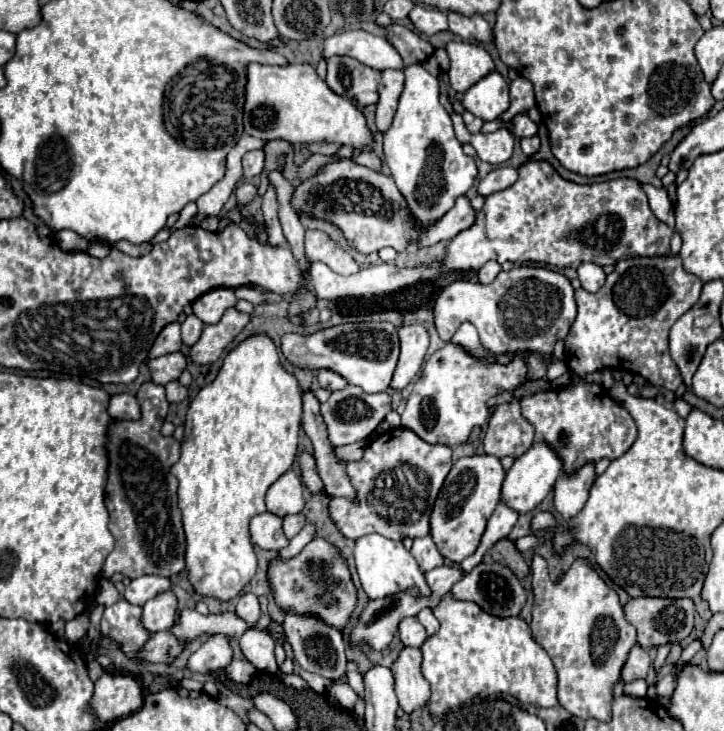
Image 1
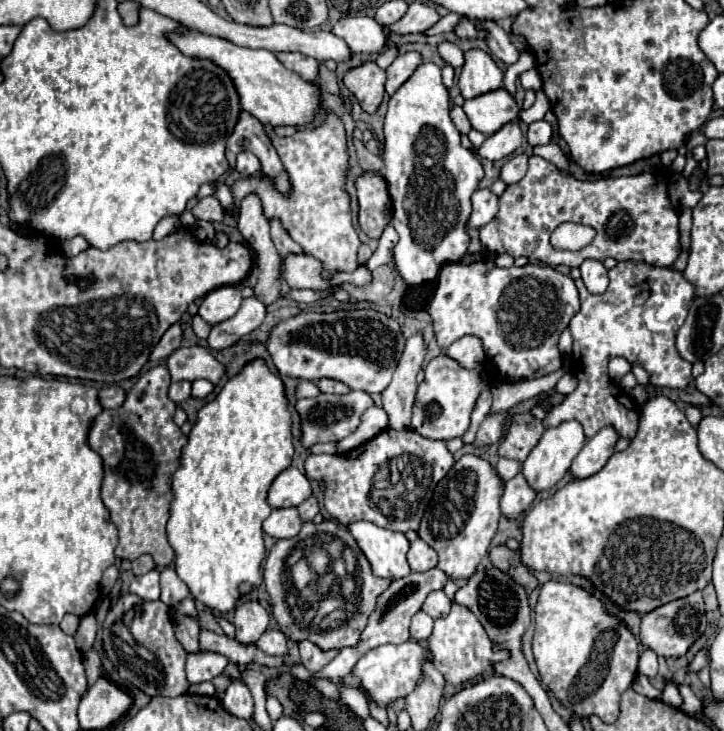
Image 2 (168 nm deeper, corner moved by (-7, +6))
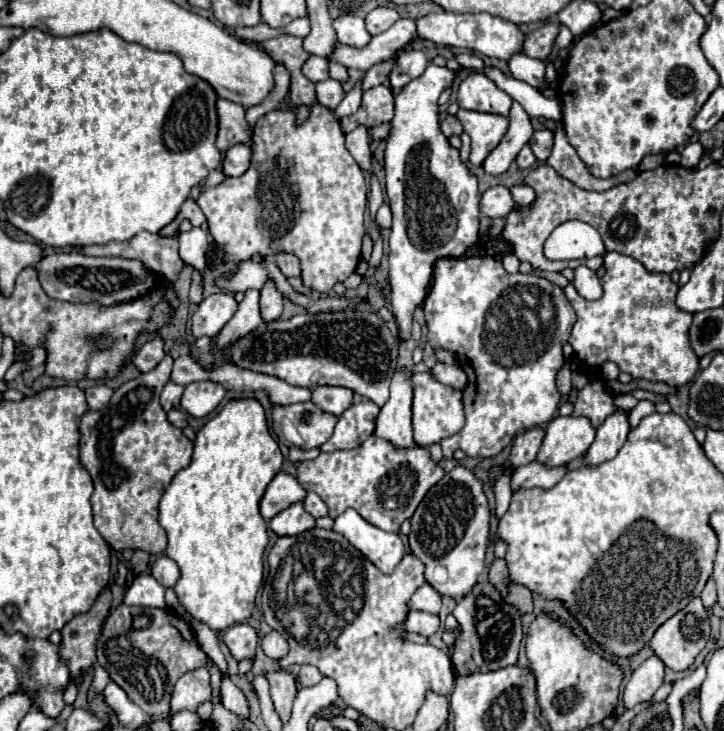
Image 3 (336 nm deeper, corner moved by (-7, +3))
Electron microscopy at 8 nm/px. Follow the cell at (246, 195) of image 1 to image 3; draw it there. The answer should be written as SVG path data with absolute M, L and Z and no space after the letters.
M267 280L267 284L261 290L261 316L265 322L277 320L283 310L283 296L279 296L279 288Z

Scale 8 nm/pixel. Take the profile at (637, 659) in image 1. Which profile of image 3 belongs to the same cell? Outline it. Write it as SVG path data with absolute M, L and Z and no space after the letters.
M649 656L631 676L631 680L625 686L623 702L625 708L633 708L635 704L643 700L651 700L655 690L663 684L665 664L657 656Z

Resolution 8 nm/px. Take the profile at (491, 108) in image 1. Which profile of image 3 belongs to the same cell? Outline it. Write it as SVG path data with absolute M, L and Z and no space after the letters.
M459 110L459 122L463 124L465 132L471 136L471 164L481 164L485 156L501 142L507 132L509 116L495 116L489 112L475 112L475 110Z

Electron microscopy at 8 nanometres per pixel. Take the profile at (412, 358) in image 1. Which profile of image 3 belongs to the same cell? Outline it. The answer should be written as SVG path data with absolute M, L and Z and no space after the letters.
M401 368L393 374L391 396L379 412L375 436L389 440L399 448L415 446L413 428L411 428L411 372Z

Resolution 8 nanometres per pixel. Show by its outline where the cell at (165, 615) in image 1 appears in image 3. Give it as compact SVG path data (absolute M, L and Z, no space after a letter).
M159 556L153 562L151 574L155 576L155 580L159 580L163 588L173 588L179 582L179 566L167 556Z

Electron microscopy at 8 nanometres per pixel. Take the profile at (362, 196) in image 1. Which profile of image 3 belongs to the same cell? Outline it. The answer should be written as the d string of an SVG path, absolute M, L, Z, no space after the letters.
M493 186L481 196L481 214L487 218L505 218L515 202L505 186Z

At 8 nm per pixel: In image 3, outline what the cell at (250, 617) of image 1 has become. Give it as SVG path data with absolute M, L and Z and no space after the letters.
M241 622L241 624L235 624L235 626L227 628L227 632L223 636L223 642L231 650L233 658L243 660L243 658L255 656L259 636L257 636L257 630L251 624Z

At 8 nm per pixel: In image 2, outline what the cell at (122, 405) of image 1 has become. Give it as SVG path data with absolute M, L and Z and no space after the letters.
M111 385L111 387L103 387L99 391L99 403L105 407L105 409L117 409L119 405L123 405L123 397L125 397L125 391L117 385Z

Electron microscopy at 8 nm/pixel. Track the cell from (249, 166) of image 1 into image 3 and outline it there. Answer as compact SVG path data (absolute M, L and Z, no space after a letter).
M237 144L227 150L223 162L225 176L241 176L251 166L251 148L245 144Z

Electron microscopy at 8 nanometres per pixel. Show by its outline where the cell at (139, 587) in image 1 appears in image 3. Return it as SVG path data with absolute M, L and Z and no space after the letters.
M141 574L133 580L129 590L125 592L123 602L133 606L165 608L165 588L151 574Z

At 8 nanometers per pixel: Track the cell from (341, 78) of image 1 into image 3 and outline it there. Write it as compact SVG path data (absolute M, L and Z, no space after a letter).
M373 86L363 92L363 102L359 112L353 116L341 118L341 128L345 132L355 130L357 126L377 126L381 122L391 122L393 118L393 92L389 86Z

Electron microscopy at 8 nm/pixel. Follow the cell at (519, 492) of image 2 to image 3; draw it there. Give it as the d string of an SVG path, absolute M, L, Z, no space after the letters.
M531 462L527 466L519 466L513 470L511 490L527 490L527 488L553 488L565 476L565 466L561 468L547 468L539 462Z

